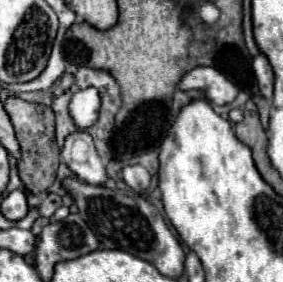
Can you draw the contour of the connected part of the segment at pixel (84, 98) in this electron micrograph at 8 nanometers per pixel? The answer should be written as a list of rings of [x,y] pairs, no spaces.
[[[94,88],[76,92],[70,102],[70,114],[78,128],[90,128],[98,118],[98,108],[100,108],[100,96],[98,90]]]

